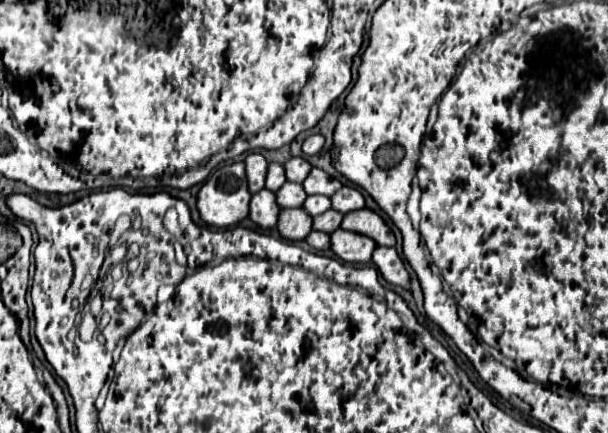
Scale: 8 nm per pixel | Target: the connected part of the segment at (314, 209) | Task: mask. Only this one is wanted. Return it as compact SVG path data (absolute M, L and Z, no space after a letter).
M310 195L310 197L304 201L302 207L304 207L304 211L306 211L308 215L316 217L316 215L328 211L328 209L332 207L332 203L330 203L330 197L326 197L326 195Z

